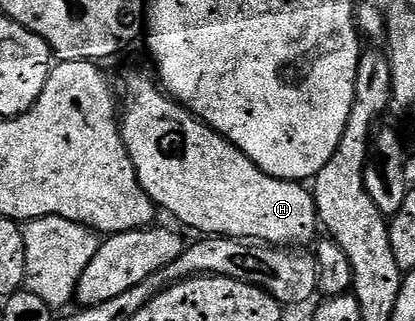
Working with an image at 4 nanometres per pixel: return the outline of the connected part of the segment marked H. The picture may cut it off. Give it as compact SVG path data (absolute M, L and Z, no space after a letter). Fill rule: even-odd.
M150 69L148 70L149 71L135 70L127 78L127 107L124 105L121 110L121 126L123 129L123 144L122 145L127 149L127 151L129 152L129 156L133 160L133 168L137 172L137 176L139 177L139 183L141 184L141 188L144 190L144 192L146 192L146 194L148 194L149 197L151 197L155 201L156 207L163 209L163 206L164 206L164 208L167 209L168 212L171 213L172 216L175 217L176 220L180 222L180 224L178 223L180 227L188 226L188 228L191 230L199 230L195 232L198 232L200 235L203 235L203 236L214 236L217 238L255 238L257 239L258 242L267 243L268 246L281 246L284 248L303 248L308 245L306 242L312 241L311 243L314 243L316 241L315 226L317 230L317 223L319 222L319 213L317 213L315 210L314 193L312 193L312 191L308 189L306 185L303 185L297 182L286 182L285 180L281 180L280 178L274 178L273 176L269 176L268 174L266 174L266 172L264 172L261 167L259 167L257 164L253 164L253 160L249 160L249 156L245 156L245 152L241 152L240 150L238 150L235 147L235 145L232 144L232 142L227 141L226 138L222 138L221 135L219 135L212 126L206 126L204 122L197 117L196 114L192 114L190 110L185 109L183 105L181 105L179 102L176 102L175 99L172 98L170 94L164 92L161 89L160 83L157 81L156 75L152 73Z

